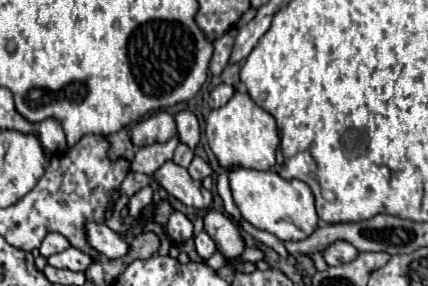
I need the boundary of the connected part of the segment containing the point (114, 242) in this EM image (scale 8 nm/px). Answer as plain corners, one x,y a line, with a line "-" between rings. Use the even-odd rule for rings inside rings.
87,221
85,223
85,237
87,243
107,259
119,259
127,253
129,243
115,231
111,231
105,223

